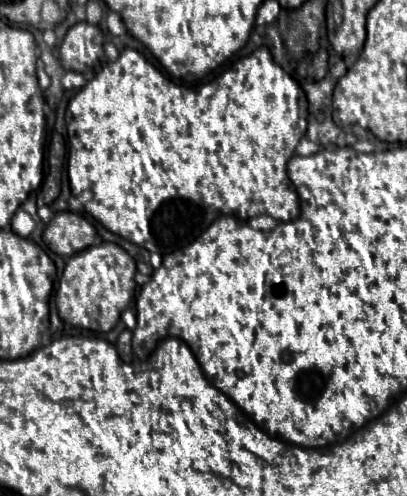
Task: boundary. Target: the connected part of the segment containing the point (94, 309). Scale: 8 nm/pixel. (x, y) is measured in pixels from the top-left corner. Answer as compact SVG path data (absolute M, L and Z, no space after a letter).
M100 243L86 247L84 251L78 251L66 261L60 287L56 291L60 319L72 323L74 327L90 329L96 333L110 331L134 295L134 275L134 259L116 243Z

